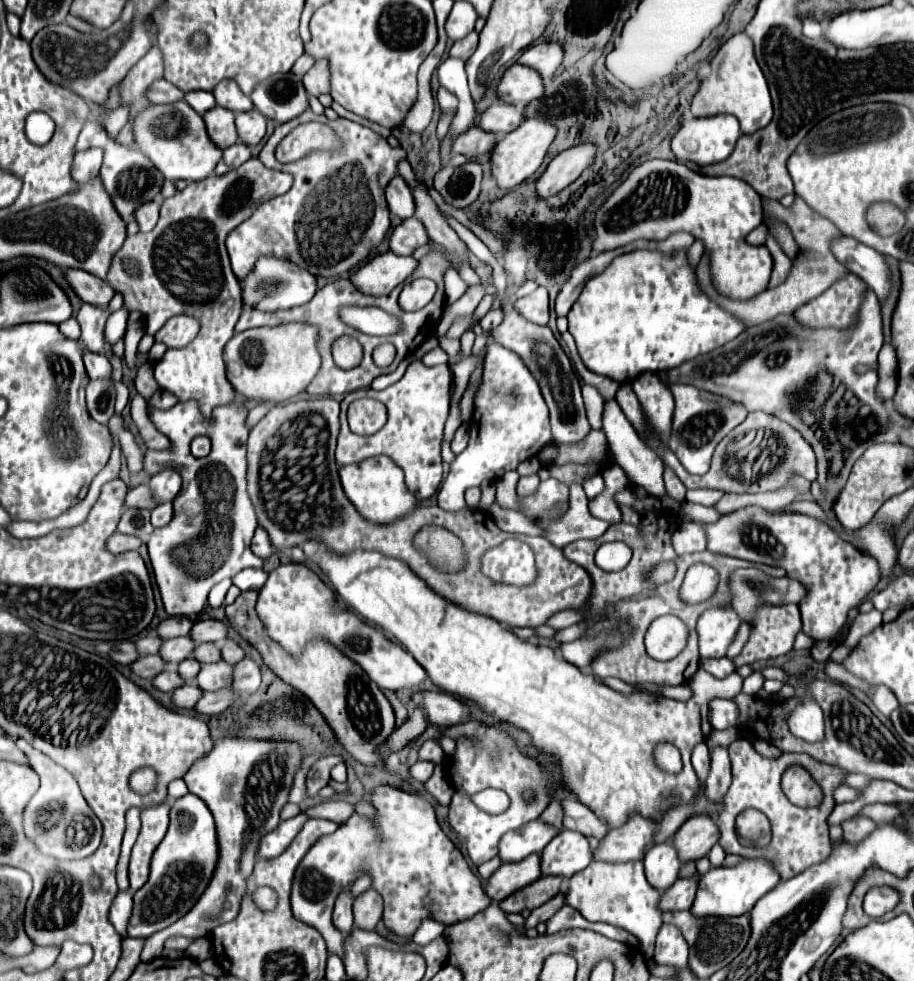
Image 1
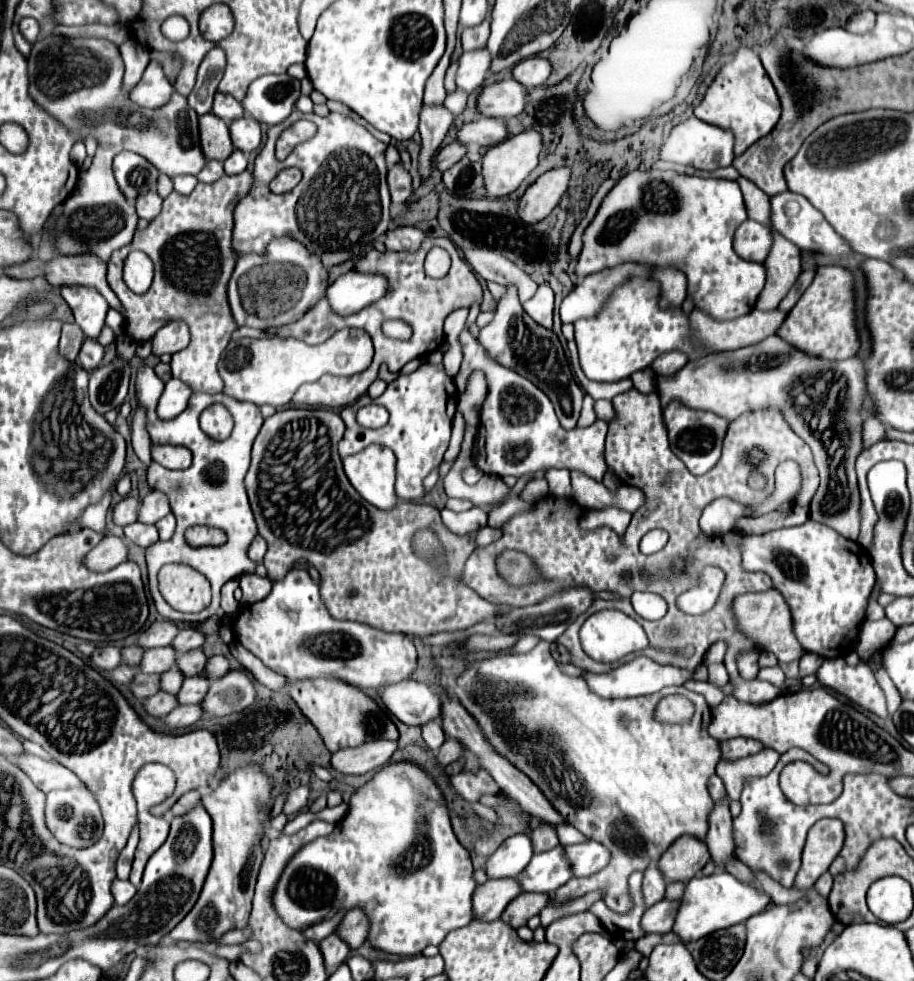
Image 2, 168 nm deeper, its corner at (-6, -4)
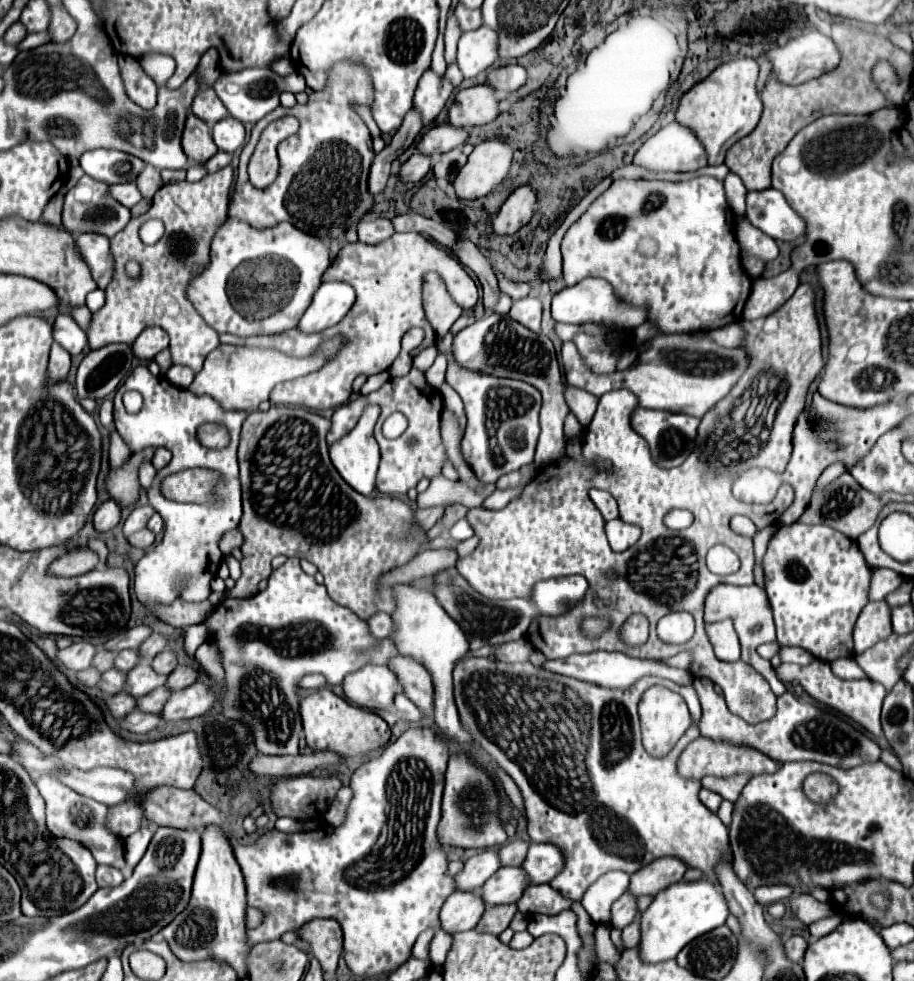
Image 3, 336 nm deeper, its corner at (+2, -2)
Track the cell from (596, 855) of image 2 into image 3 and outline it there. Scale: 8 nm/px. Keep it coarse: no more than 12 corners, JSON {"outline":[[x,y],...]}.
{"outline":[[530,844],[522,868],[532,884],[550,882],[564,868],[554,844]]}

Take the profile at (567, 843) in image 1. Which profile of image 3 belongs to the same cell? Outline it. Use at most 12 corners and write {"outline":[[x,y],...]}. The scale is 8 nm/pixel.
{"outline":[[522,866],[500,868],[482,886],[486,904],[518,902],[530,886]]}

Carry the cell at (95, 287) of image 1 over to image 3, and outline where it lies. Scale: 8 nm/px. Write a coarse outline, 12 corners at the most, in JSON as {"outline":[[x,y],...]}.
{"outline":[[80,234],[76,250],[98,288],[105,290],[114,270],[110,240]]}

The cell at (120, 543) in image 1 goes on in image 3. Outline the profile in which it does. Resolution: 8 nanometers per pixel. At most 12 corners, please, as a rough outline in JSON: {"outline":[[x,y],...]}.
{"outline":[[82,546],[50,566],[56,576],[80,576],[100,566],[100,556]]}

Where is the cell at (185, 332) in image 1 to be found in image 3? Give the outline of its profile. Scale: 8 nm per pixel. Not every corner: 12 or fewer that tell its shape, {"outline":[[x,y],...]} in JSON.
{"outline":[[146,328],[132,350],[142,360],[152,360],[168,348],[162,328]]}

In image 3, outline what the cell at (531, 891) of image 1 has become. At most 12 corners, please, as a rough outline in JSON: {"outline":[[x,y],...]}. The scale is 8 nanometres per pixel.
{"outline":[[516,904],[488,906],[478,932],[502,934],[514,914]]}

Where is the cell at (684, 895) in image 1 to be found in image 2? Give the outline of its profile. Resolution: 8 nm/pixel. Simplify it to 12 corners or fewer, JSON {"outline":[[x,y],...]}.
{"outline":[[662,900],[642,916],[644,934],[666,934],[680,902]]}

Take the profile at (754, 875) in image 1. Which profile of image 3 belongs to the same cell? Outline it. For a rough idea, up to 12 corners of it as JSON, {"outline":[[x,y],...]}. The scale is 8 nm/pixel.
{"outline":[[676,882],[640,916],[640,952],[662,962],[730,916],[718,884]]}

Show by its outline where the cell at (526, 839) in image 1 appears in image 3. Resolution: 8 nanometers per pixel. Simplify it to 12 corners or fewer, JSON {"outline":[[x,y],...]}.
{"outline":[[496,850],[472,856],[454,876],[458,890],[478,890],[502,864]]}

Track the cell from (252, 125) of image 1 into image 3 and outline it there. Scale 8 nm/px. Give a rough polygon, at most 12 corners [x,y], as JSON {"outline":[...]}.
{"outline":[[232,116],[214,124],[212,138],[232,154],[246,144],[242,122]]}

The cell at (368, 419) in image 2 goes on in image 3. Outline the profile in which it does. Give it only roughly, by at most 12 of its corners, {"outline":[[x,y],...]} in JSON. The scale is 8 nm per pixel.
{"outline":[[366,406],[356,428],[330,446],[340,476],[372,496],[380,448],[372,438],[380,416]]}

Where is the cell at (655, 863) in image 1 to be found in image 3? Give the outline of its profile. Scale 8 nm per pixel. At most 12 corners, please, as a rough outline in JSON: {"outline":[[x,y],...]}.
{"outline":[[624,892],[612,906],[612,926],[624,928],[638,916],[636,896]]}

